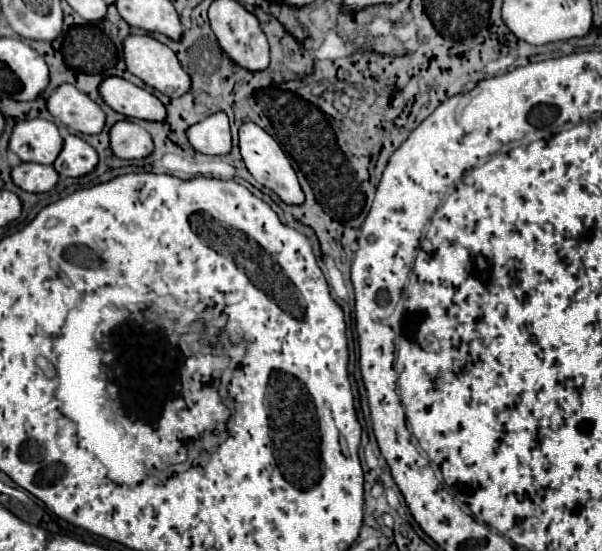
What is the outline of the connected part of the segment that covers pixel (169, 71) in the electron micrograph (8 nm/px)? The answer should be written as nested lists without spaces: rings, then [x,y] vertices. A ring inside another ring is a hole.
[[[128,35],[122,45],[124,45],[126,69],[132,75],[136,75],[138,79],[142,79],[146,85],[150,85],[152,89],[156,89],[168,97],[180,97],[190,89],[190,75],[180,67],[174,51],[170,47],[166,47],[164,43],[156,41],[150,35]]]

